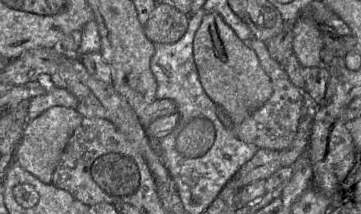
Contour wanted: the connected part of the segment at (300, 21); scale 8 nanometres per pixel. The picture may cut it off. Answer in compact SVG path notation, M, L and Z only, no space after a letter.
M300 16L292 25L291 50L303 68L322 65L322 37L319 25L308 16Z

